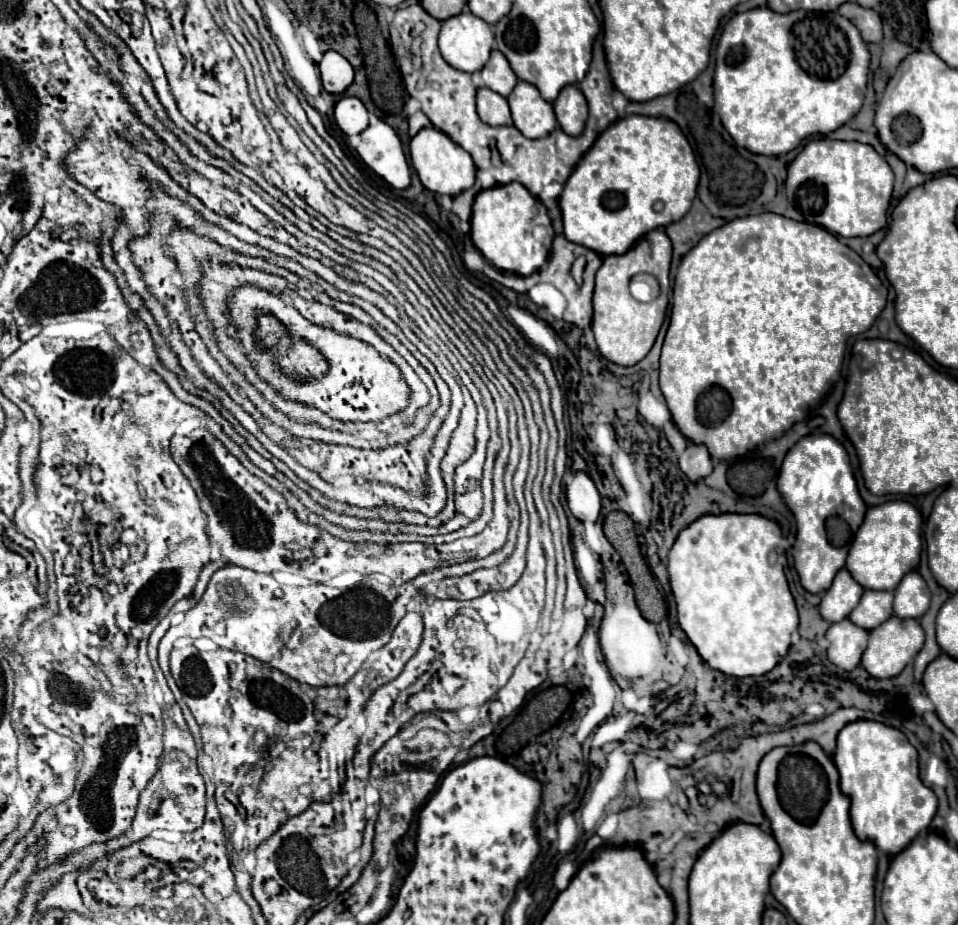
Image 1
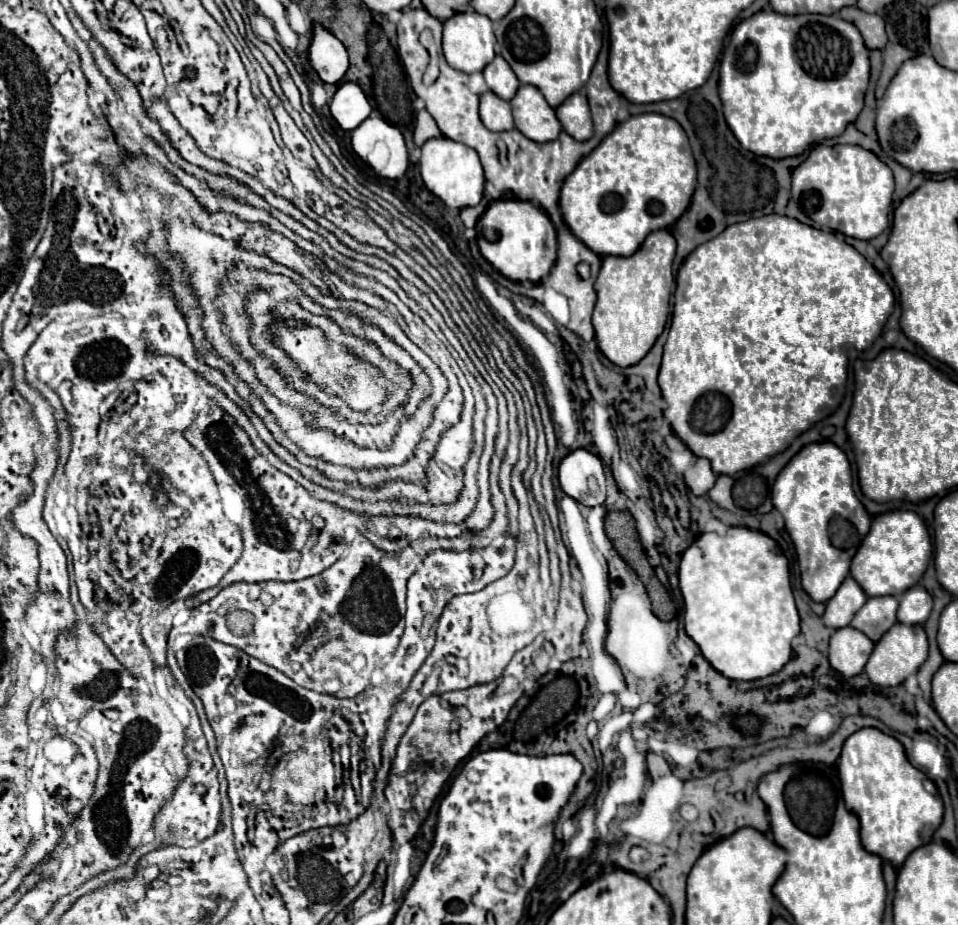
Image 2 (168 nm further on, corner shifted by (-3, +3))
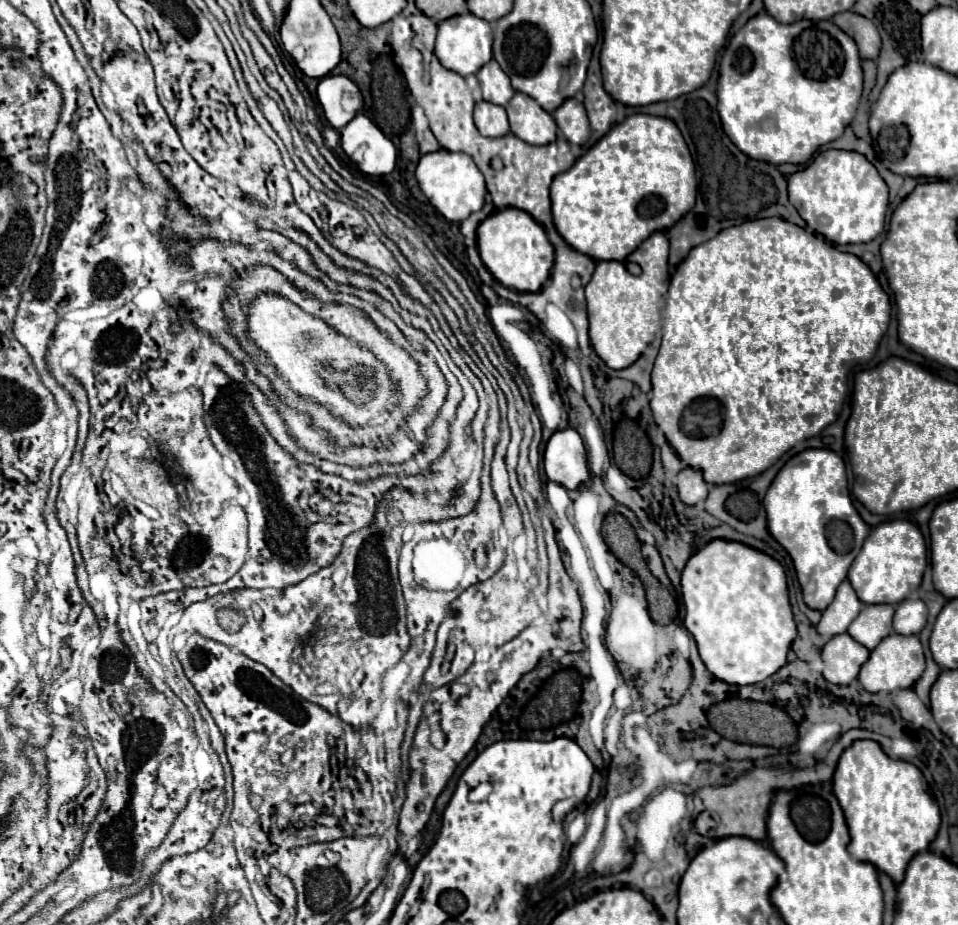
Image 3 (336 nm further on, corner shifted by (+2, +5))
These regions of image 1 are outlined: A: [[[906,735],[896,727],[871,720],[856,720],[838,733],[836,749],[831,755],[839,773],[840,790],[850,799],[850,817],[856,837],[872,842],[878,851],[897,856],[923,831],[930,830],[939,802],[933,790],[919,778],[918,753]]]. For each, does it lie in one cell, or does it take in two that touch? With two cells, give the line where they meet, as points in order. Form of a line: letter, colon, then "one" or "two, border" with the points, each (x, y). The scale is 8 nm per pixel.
A: one

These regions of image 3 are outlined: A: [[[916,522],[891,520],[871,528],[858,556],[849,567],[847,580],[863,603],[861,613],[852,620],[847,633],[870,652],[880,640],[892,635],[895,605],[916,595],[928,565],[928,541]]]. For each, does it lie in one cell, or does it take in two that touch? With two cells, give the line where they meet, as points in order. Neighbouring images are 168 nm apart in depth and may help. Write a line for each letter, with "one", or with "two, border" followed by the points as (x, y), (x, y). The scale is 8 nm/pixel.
A: two, border (864, 605), (891, 603), (894, 606)

